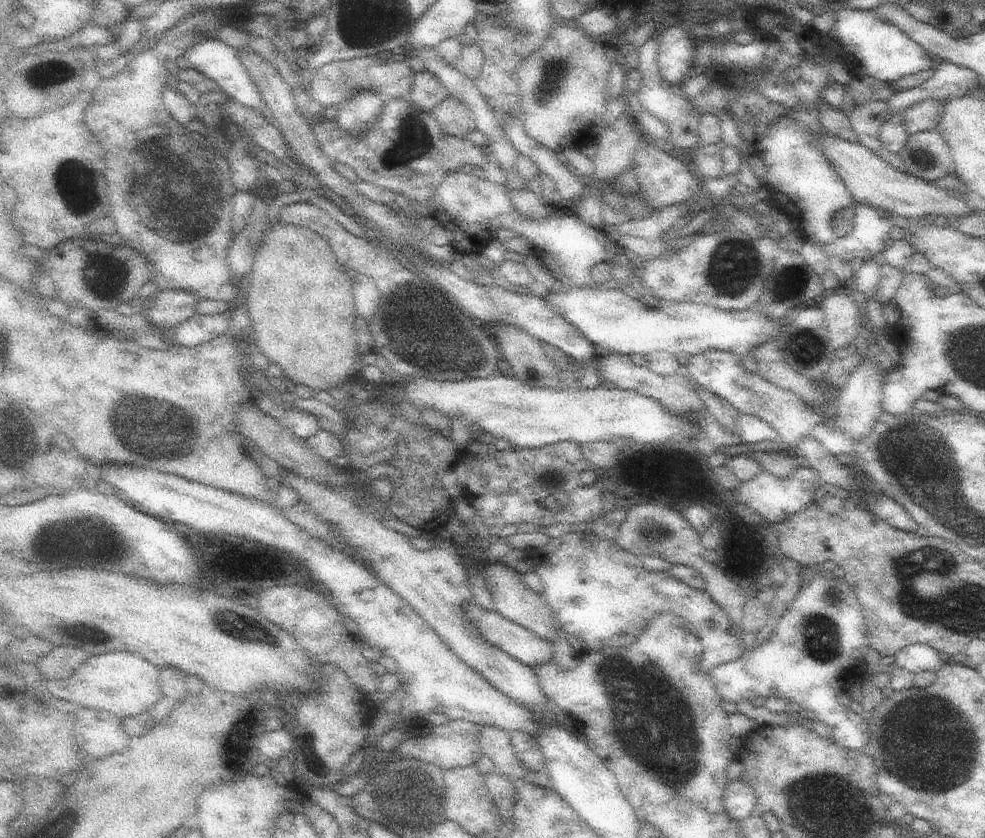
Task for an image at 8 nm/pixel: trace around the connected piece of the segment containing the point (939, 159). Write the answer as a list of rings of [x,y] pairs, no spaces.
[[[939,131],[910,136],[899,158],[910,175],[934,183],[950,175],[955,166],[950,148]]]

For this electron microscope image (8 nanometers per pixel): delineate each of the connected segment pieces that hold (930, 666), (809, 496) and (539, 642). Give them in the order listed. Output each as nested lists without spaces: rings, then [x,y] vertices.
[[[915,643],[894,655],[894,666],[904,668],[916,675],[921,671],[938,673],[946,657],[929,645]]]
[[[810,466],[798,468],[786,479],[778,478],[763,469],[753,480],[742,482],[738,503],[748,505],[772,526],[775,523],[786,521],[818,500],[817,494],[823,484],[819,473]]]
[[[474,600],[474,603],[465,604],[465,614],[468,621],[474,627],[477,627],[477,630],[487,642],[490,642],[490,644],[496,646],[499,650],[506,652],[506,654],[512,656],[515,660],[522,662],[525,666],[532,668],[534,665],[540,665],[557,658],[552,642],[543,640],[540,636],[534,635],[530,630],[507,620],[496,610],[484,610],[484,608],[475,604]]]

